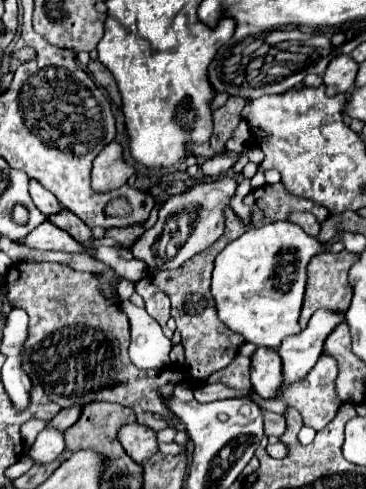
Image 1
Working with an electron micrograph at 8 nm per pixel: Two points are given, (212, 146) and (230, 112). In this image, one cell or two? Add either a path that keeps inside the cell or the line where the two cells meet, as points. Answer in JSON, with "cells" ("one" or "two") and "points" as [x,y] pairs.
{"cells":"one","points":[[225,131]]}

